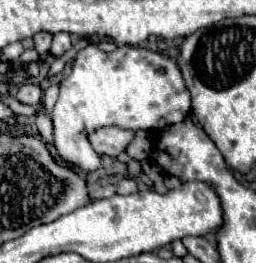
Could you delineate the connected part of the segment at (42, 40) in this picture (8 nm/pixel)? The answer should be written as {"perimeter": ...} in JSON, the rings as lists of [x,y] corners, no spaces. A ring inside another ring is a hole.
{"perimeter":[[[36,33],[34,35],[34,43],[36,43],[36,51],[40,53],[40,55],[44,55],[44,53],[48,53],[50,51],[50,45],[52,45],[52,35],[50,33]]]}

